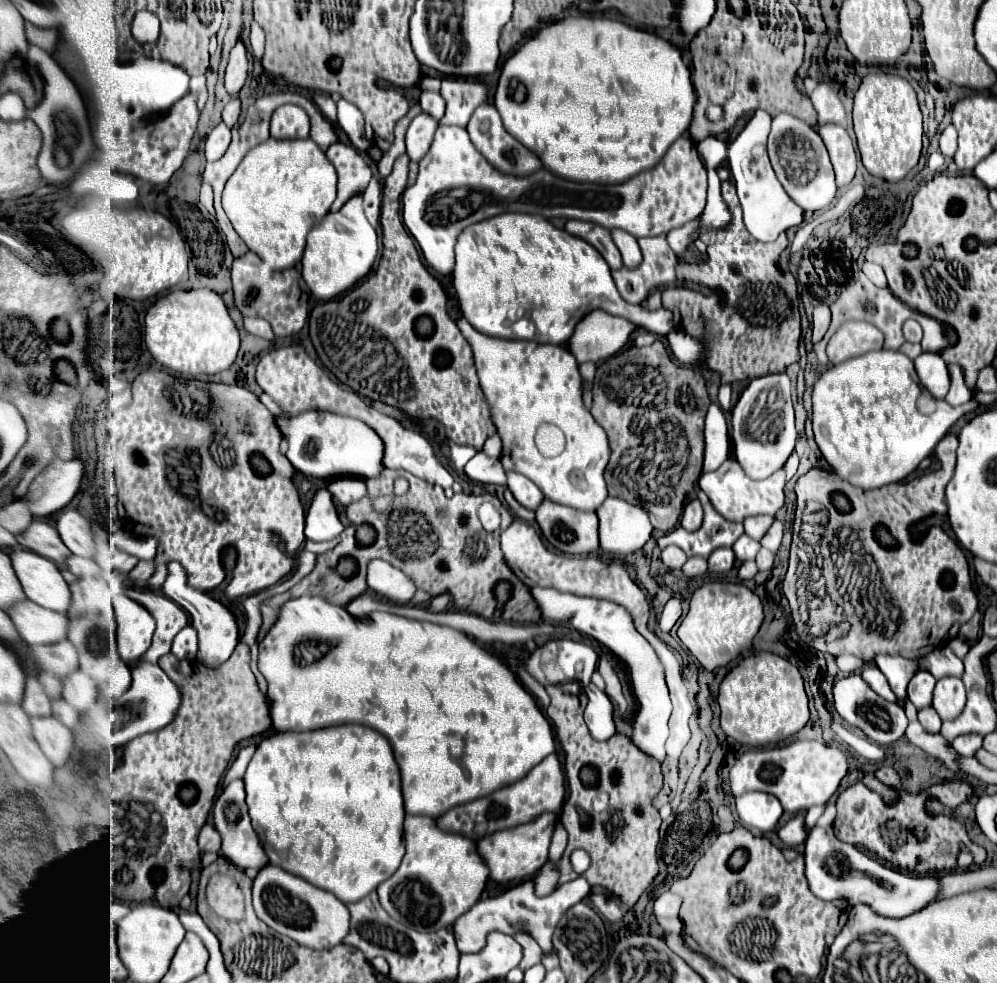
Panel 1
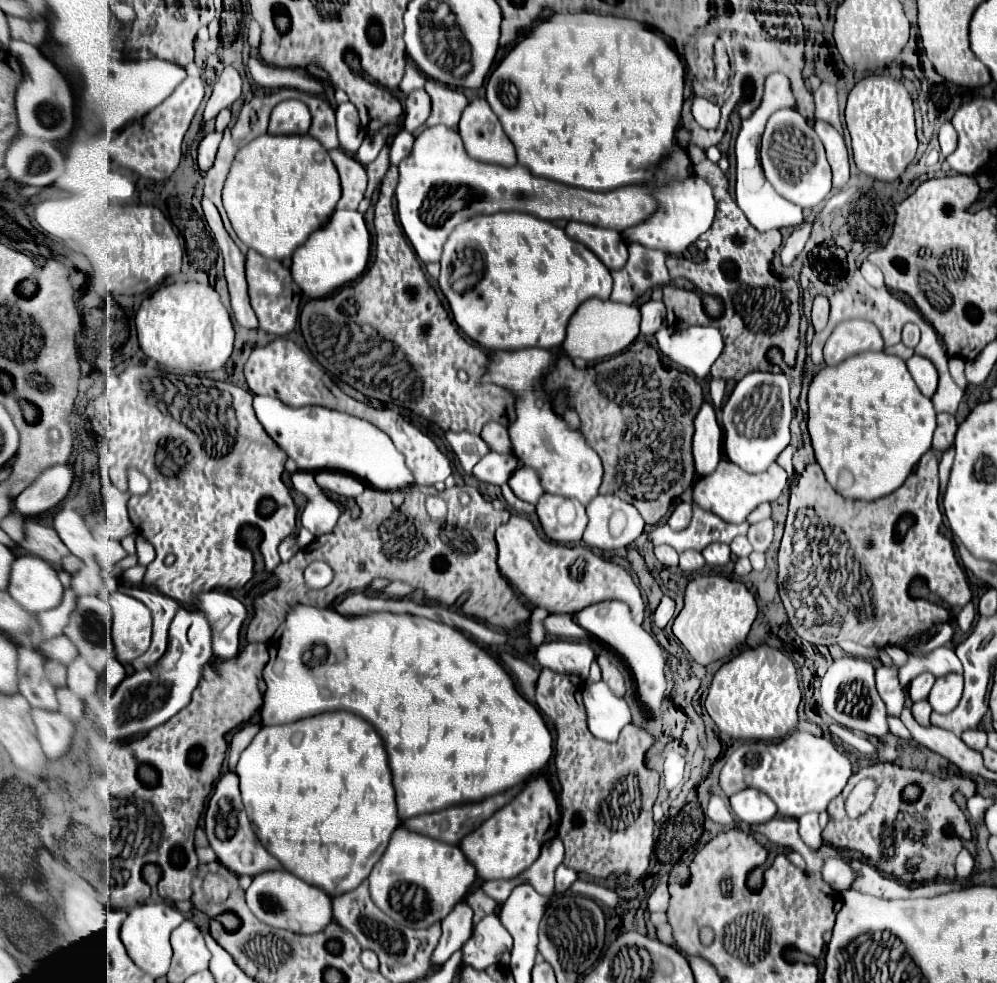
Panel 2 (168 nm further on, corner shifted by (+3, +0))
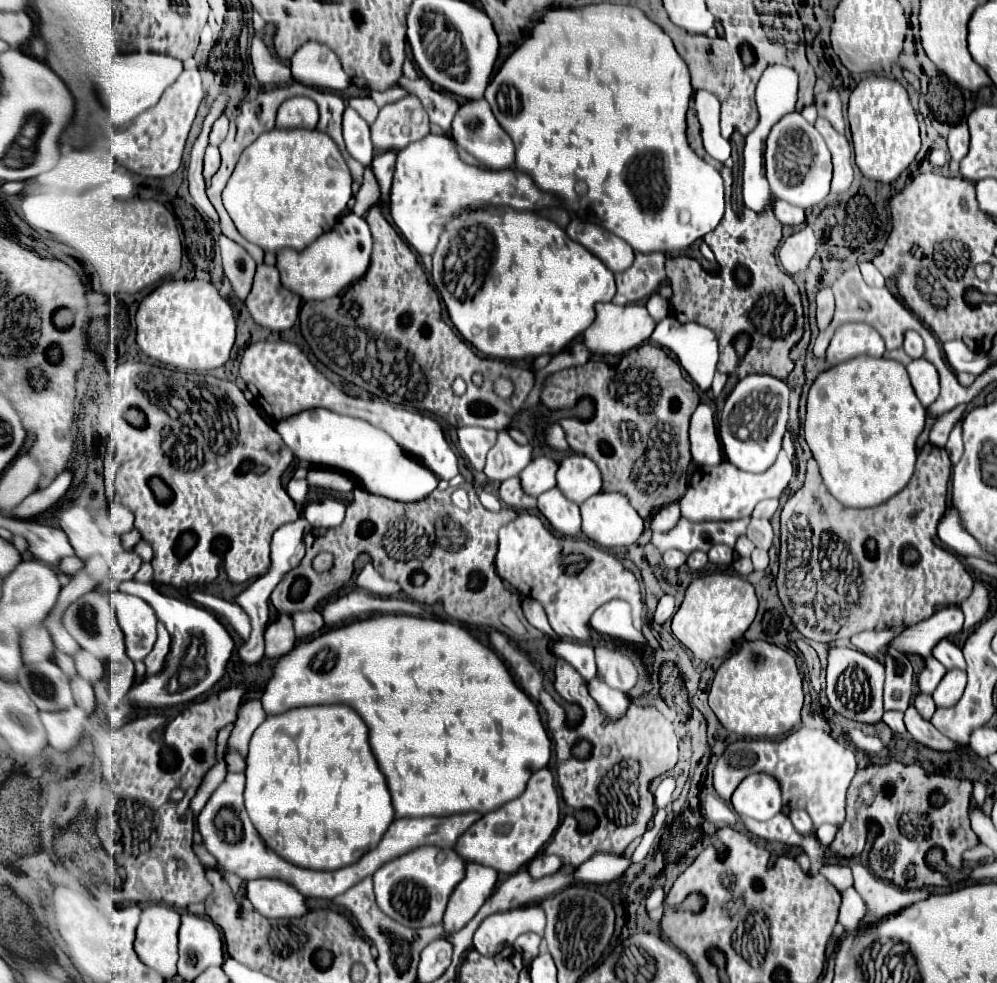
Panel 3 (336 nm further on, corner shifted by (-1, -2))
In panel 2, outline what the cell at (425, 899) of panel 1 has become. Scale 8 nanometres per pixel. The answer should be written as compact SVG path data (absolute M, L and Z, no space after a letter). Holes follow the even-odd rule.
M399 827L369 875L369 889L373 903L385 915L393 917L393 921L413 929L427 929L467 897L473 881L475 869L457 845L447 845Z

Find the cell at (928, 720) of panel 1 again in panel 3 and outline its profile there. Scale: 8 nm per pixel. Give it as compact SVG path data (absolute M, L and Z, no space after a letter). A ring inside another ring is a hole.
M917 695L913 705L915 705L915 709L919 711L919 715L923 719L931 719L933 713L935 713L935 701L933 701L931 695Z

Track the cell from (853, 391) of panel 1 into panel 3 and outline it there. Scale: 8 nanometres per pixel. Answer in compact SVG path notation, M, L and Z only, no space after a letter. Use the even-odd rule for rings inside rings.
M861 355L861 357L855 357L851 361L845 361L841 365L835 365L827 371L823 371L811 385L809 389L809 397L807 397L807 419L805 419L805 439L807 439L807 445L813 453L813 459L817 459L819 463L819 469L821 469L821 475L823 475L823 481L829 489L829 493L841 501L843 505L847 507L875 507L875 505L881 505L885 503L887 499L891 499L893 495L897 495L901 489L905 489L905 485L909 483L913 471L915 471L915 461L917 461L917 439L919 435L923 433L925 429L925 407L919 403L915 391L913 391L913 385L909 381L909 375L907 375L907 369L897 363L897 361L891 361L891 359L885 359L885 357L869 357L869 355Z

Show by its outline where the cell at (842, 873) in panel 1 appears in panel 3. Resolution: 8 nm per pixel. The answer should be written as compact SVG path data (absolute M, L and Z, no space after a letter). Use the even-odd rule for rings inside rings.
M791 811L789 819L793 823L793 827L801 833L811 833L813 831L813 821L809 819L809 815L805 815L805 811Z

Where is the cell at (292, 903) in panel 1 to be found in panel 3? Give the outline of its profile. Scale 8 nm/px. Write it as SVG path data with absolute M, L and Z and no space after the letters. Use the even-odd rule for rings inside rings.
M255 879L247 883L253 907L269 919L299 919L309 913L307 897L281 879Z

